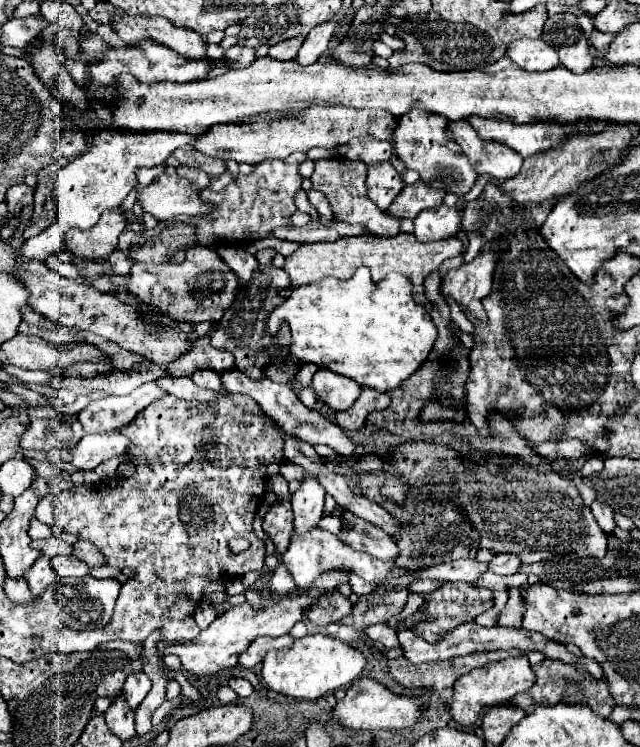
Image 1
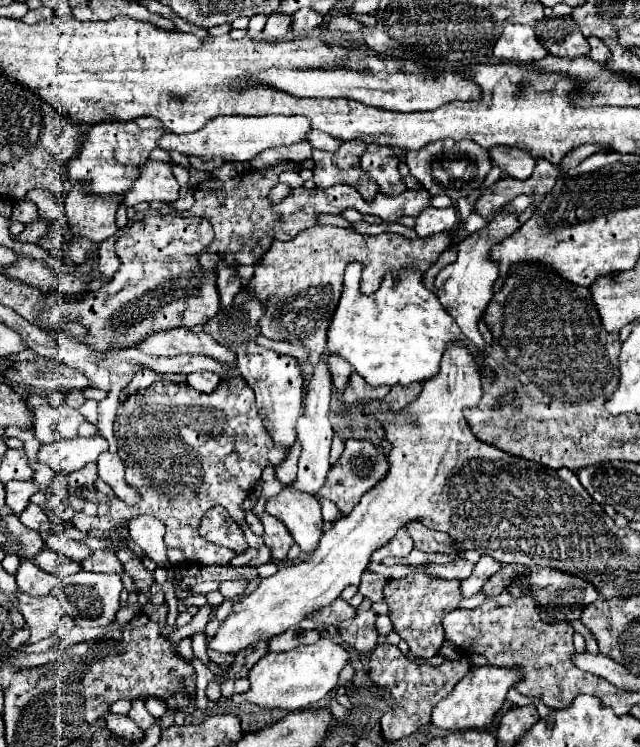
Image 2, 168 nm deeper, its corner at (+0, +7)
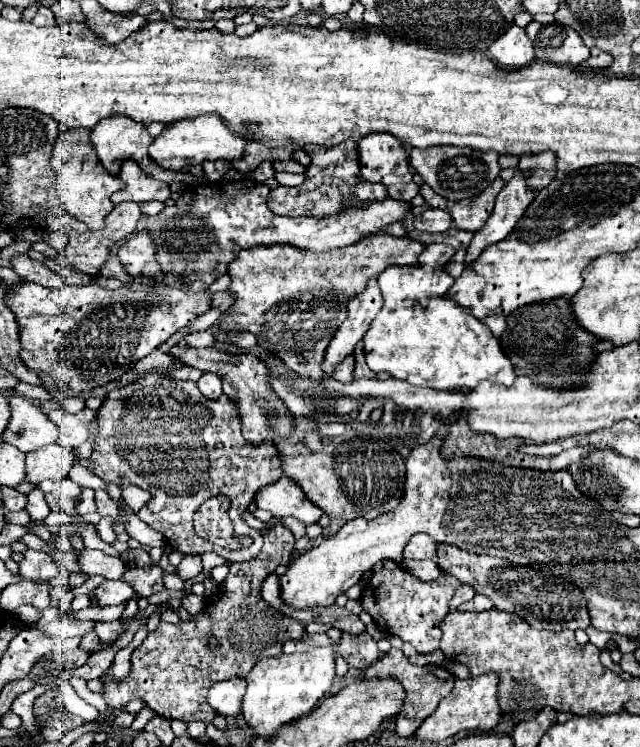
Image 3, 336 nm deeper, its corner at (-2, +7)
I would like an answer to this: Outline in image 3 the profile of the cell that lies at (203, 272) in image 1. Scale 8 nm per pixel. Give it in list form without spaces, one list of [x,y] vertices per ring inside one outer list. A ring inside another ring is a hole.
[[[148,229],[134,233],[118,249],[118,259],[134,281],[116,291],[100,285],[46,289],[24,281],[6,293],[4,301],[14,311],[20,327],[20,357],[26,367],[52,373],[62,389],[88,393],[120,379],[138,359],[166,343],[176,331],[188,327],[212,307],[208,291],[194,293],[188,283],[180,287],[164,283],[166,273],[156,261],[156,245]],[[138,279],[150,279],[154,285],[146,287]]]

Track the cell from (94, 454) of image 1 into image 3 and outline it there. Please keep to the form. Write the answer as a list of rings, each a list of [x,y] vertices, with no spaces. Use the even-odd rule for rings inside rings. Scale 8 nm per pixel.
[[[56,443],[46,445],[38,451],[26,455],[26,481],[40,483],[42,479],[64,481],[68,471],[76,465],[78,453],[70,447],[60,447]]]

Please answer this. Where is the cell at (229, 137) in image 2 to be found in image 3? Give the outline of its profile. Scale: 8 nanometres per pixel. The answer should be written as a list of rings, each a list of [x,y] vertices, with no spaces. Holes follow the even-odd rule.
[[[202,115],[196,119],[184,119],[184,121],[178,121],[174,125],[166,127],[162,131],[162,135],[156,137],[154,143],[150,145],[148,155],[150,155],[150,159],[154,159],[164,169],[178,171],[184,167],[200,165],[202,161],[216,161],[216,159],[234,161],[234,159],[240,159],[244,155],[246,145],[252,141],[254,139],[250,139],[248,135],[238,135],[238,133],[230,131],[226,127],[226,123],[222,123],[222,119],[218,119],[218,115]]]

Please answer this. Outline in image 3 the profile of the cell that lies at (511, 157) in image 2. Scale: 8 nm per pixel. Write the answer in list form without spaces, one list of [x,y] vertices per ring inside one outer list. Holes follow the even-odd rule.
[[[552,151],[522,155],[518,169],[526,175],[526,183],[532,189],[544,189],[556,175],[556,155],[552,155]]]

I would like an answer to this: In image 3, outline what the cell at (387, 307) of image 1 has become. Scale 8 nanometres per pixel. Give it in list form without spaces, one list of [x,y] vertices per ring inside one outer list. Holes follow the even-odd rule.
[[[420,255],[418,257],[418,264],[416,265],[406,265],[406,267],[388,267],[380,277],[378,277],[378,285],[382,285],[382,295],[384,295],[384,307],[382,311],[376,315],[376,321],[370,323],[370,329],[366,331],[362,343],[364,343],[364,355],[366,355],[366,363],[368,367],[374,371],[374,373],[388,373],[400,381],[406,381],[406,383],[412,383],[412,385],[418,385],[418,387],[432,387],[432,389],[454,389],[454,387],[468,387],[468,389],[474,389],[480,381],[490,381],[490,383],[502,383],[506,387],[512,385],[512,381],[516,379],[514,375],[514,369],[512,369],[512,363],[508,361],[508,357],[502,353],[502,347],[498,343],[498,339],[492,335],[492,331],[480,323],[476,317],[472,315],[466,315],[462,313],[462,309],[452,301],[452,299],[446,299],[442,297],[450,287],[452,287],[454,279],[444,271],[444,265],[438,265],[438,263],[432,263],[432,265],[420,265]],[[426,286],[434,287],[434,293],[438,295],[432,295],[432,297],[426,296]]]

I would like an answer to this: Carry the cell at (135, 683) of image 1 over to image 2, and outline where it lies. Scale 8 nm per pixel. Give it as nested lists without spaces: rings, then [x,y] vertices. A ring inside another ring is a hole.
[[[132,699],[132,709],[130,709],[128,717],[130,717],[132,721],[136,721],[144,731],[146,731],[148,727],[152,727],[152,725],[158,725],[158,727],[162,725],[160,719],[154,719],[154,717],[146,711],[144,699]]]

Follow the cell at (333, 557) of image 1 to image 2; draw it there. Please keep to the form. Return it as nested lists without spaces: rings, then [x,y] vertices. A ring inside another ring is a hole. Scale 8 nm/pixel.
[[[286,485],[266,503],[266,511],[280,519],[304,553],[312,553],[322,535],[322,513],[316,497]]]

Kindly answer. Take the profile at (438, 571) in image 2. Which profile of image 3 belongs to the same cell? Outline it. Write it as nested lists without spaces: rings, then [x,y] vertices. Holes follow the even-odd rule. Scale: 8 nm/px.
[[[426,559],[426,561],[402,561],[402,565],[412,577],[416,577],[420,581],[436,581],[442,575],[442,571],[436,567],[436,563],[432,559]]]

